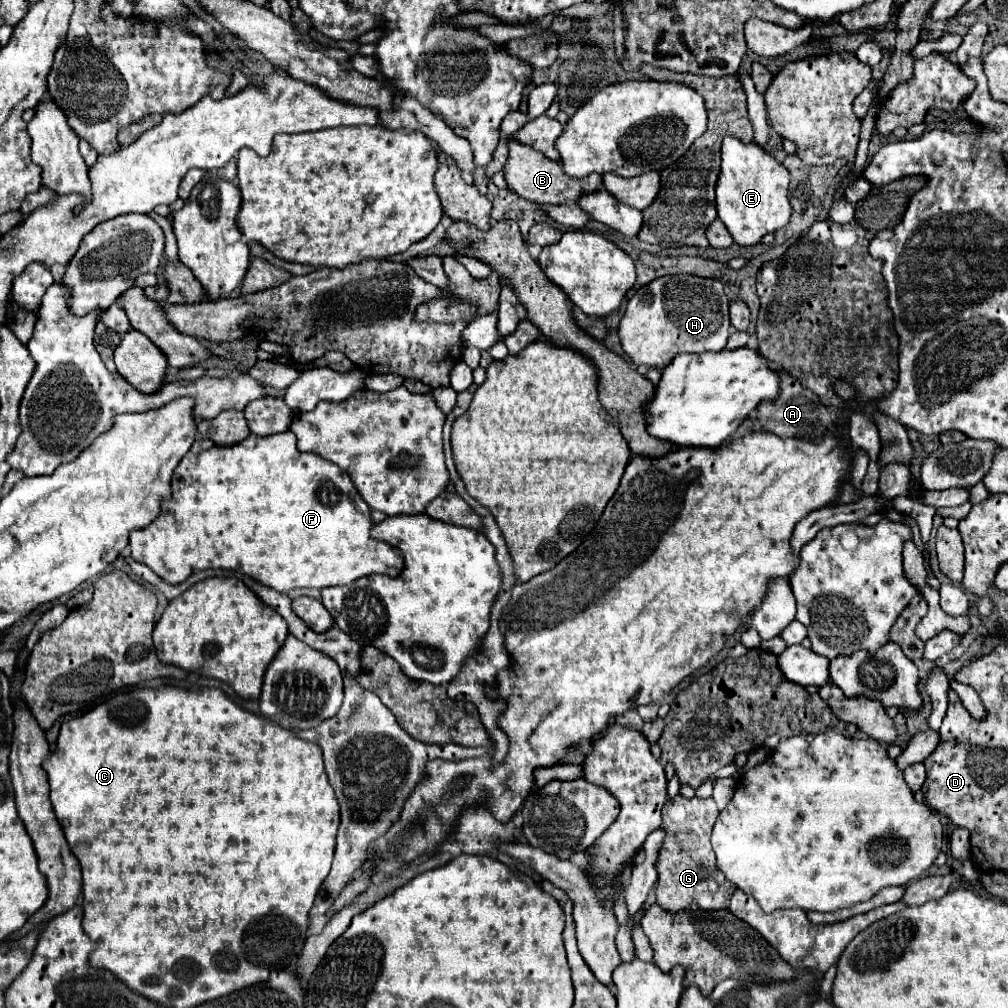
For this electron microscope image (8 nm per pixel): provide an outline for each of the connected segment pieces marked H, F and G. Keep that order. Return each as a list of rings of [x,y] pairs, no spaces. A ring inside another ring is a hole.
[[[692,274],[662,276],[634,292],[618,326],[624,352],[636,366],[664,370],[680,352],[720,352],[728,342],[728,298],[720,280]]]
[[[282,432],[282,434],[272,434],[272,436],[254,436],[250,434],[244,442],[232,446],[232,448],[220,448],[214,446],[202,454],[192,454],[188,452],[182,462],[178,464],[178,468],[174,470],[172,476],[172,498],[164,500],[164,504],[160,506],[160,516],[148,524],[146,528],[134,530],[130,536],[130,548],[132,548],[132,558],[150,566],[158,576],[162,576],[166,582],[170,584],[180,584],[184,582],[190,574],[206,570],[206,568],[224,569],[240,572],[243,575],[252,576],[258,582],[278,590],[278,592],[288,592],[292,588],[326,588],[326,586],[344,586],[350,584],[362,576],[370,576],[370,574],[388,574],[388,576],[398,576],[404,568],[404,556],[400,554],[400,550],[382,544],[378,540],[374,540],[370,536],[370,530],[374,526],[372,522],[372,510],[368,508],[368,504],[364,504],[364,498],[356,492],[356,488],[352,488],[350,492],[344,492],[344,472],[320,458],[318,454],[310,454],[310,452],[300,452],[296,448],[296,436],[292,436],[292,432]]]
[[[678,794],[664,804],[660,828],[666,836],[656,860],[656,870],[660,874],[656,886],[656,902],[660,902],[660,908],[666,912],[680,912],[694,902],[704,910],[728,908],[728,900],[738,890],[716,868],[716,858],[710,846],[710,832],[716,816],[718,808],[714,798],[684,798]]]

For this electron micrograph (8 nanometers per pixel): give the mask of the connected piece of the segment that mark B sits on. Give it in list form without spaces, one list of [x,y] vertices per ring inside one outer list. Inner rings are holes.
[[[508,138],[508,160],[504,164],[504,178],[508,186],[522,198],[536,202],[536,204],[568,204],[576,202],[582,192],[594,192],[602,188],[602,176],[592,174],[584,180],[576,180],[572,176],[566,176],[558,162],[544,158],[534,148],[528,148],[526,144],[520,144],[516,138]]]

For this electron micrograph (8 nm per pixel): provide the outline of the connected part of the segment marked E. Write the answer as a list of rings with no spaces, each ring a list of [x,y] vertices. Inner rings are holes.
[[[734,136],[722,142],[722,170],[716,182],[718,218],[724,222],[734,242],[740,246],[758,244],[768,232],[776,232],[790,222],[788,170],[756,144],[744,144]]]

